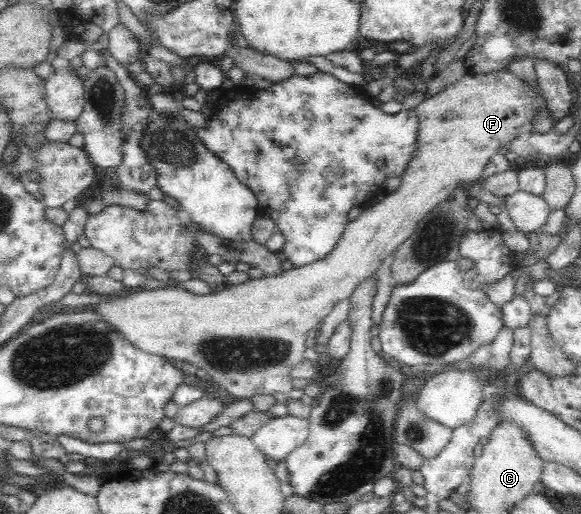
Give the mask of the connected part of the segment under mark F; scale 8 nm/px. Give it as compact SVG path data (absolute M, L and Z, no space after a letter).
M498 69L490 73L466 73L450 87L427 97L413 110L418 116L416 149L399 176L400 186L395 191L386 192L382 201L368 207L359 217L349 222L334 249L324 259L304 267L286 270L278 275L250 279L246 283L231 285L213 294L199 295L182 287L166 286L153 290L128 290L126 295L112 295L105 300L74 309L54 301L38 307L38 317L33 316L30 324L34 320L42 321L62 313L94 312L100 316L102 322L106 322L144 353L195 365L207 382L224 387L229 397L252 399L256 395L290 395L293 391L290 370L304 358L304 341L316 331L318 324L330 313L333 305L342 299L348 300L356 285L360 285L366 277L377 271L388 255L392 255L408 237L416 233L420 220L441 203L454 200L454 191L460 185L471 186L477 182L490 158L498 153L500 147L508 145L524 133L536 134L533 121L540 114L548 116L554 124L558 122L558 119L553 119L549 113L546 98L539 89L537 79L536 85L533 85L524 77L514 75L509 69Z

